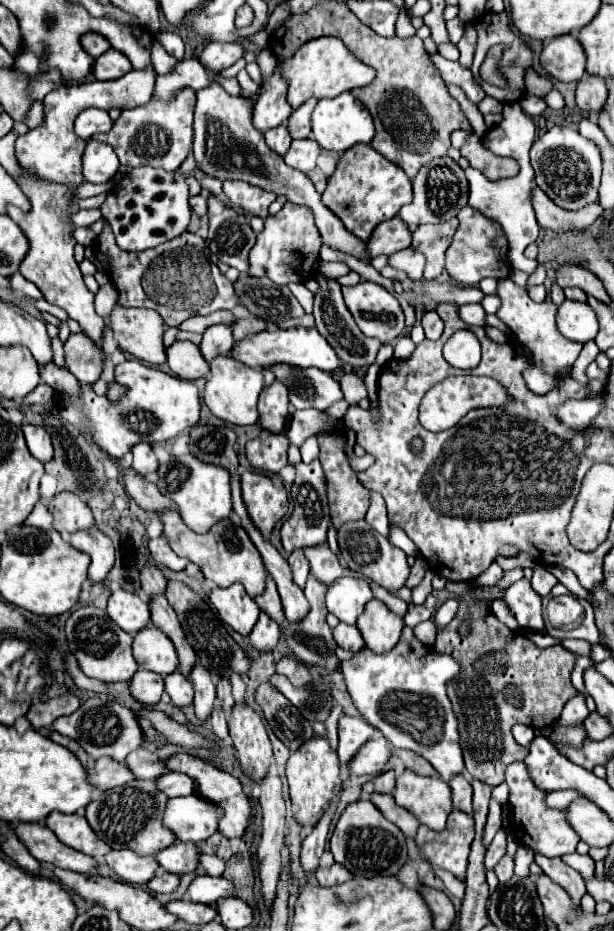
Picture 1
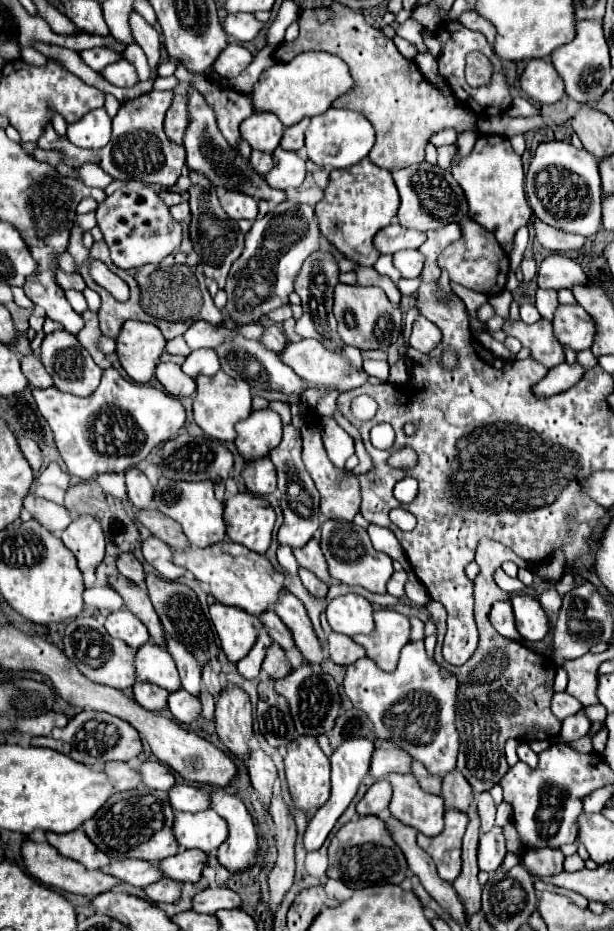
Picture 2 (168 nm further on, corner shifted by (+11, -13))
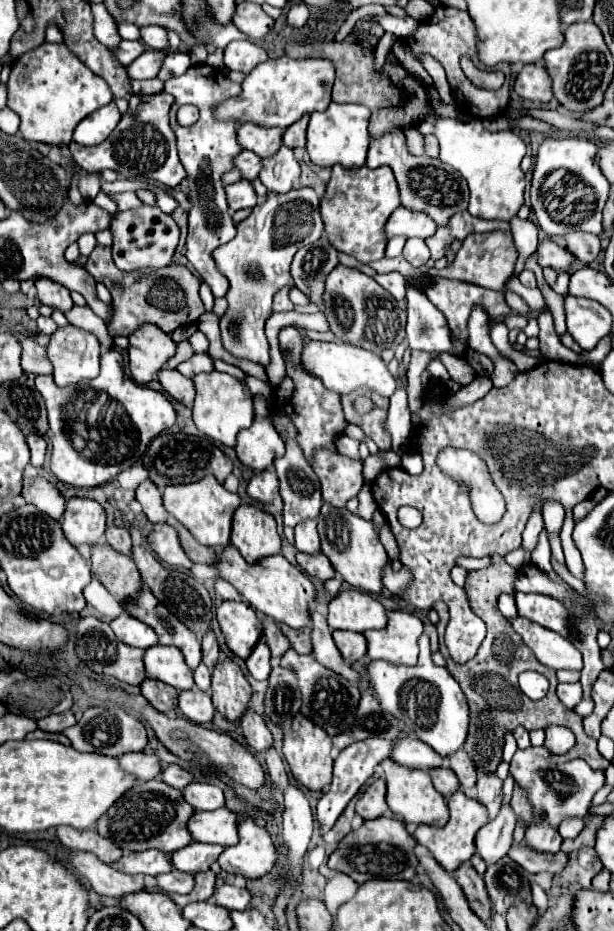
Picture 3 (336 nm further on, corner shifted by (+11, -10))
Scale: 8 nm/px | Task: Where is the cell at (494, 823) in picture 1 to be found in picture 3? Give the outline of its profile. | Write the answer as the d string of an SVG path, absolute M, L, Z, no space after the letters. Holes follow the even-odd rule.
M481 774L475 784L475 798L489 810L489 820L497 816L503 800L503 780L497 774Z

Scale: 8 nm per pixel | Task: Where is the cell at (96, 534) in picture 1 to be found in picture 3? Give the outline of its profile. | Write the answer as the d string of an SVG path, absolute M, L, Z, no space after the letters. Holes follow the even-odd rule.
M69 498L61 520L67 540L79 550L97 544L99 536L105 532L105 510L97 500L91 498Z

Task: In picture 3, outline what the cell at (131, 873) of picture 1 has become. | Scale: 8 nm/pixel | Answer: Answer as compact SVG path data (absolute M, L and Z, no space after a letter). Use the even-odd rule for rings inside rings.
M161 850L131 852L111 866L117 868L119 872L125 872L125 874L151 874L151 876L169 872L173 868L171 856L167 852L161 852Z

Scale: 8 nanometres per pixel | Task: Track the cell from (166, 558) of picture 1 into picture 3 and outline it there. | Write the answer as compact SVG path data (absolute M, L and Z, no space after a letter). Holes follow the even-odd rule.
M165 524L159 530L153 530L147 536L147 542L151 544L151 548L155 550L155 554L159 556L161 562L165 562L169 566L183 566L183 568L191 568L193 566L193 562L189 560L189 556L181 548L177 530L173 526Z

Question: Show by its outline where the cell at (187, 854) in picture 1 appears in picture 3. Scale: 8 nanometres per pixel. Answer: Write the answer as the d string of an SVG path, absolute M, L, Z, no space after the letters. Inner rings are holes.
M191 842L189 846L173 852L173 866L181 872L197 874L205 872L211 868L211 864L219 858L223 852L223 846L217 844L201 844L201 842Z

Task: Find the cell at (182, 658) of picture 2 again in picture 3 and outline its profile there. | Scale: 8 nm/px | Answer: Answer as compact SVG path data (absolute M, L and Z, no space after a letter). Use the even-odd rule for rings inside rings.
M145 584L133 598L127 598L123 602L123 608L133 618L151 626L159 636L159 644L177 646L183 652L185 662L191 670L199 666L201 642L197 640L195 632L189 630L181 620L177 620L177 616L173 616L173 612L169 612Z

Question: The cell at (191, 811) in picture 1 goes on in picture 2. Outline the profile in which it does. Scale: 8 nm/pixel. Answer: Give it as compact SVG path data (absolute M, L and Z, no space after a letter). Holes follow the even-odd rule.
M213 809L175 813L173 835L181 849L201 849L209 853L227 839L227 823Z

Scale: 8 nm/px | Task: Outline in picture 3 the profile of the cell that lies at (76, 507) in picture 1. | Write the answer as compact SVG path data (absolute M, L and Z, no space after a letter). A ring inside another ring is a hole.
M43 476L23 480L23 498L28 504L35 504L47 516L53 516L53 520L59 520L63 516L65 498L57 486Z

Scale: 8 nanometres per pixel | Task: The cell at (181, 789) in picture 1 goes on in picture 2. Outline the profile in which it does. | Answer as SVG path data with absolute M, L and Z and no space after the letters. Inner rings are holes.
M173 785L169 789L169 803L175 811L203 811L209 809L209 795L205 789L193 785Z

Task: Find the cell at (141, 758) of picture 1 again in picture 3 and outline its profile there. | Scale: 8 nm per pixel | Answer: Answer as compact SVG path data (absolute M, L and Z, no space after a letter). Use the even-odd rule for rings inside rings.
M167 764L167 766L163 768L163 772L161 772L159 780L167 782L167 784L169 784L169 786L173 786L173 788L183 790L187 784L191 784L191 782L193 782L193 774L191 774L189 770L185 770L185 768L177 766L177 764Z

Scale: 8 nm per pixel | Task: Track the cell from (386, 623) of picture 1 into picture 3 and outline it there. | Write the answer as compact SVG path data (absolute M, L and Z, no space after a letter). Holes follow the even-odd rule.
M387 612L389 624L383 630L365 632L367 656L371 660L389 660L395 664L417 664L417 640L423 634L423 622L411 612Z

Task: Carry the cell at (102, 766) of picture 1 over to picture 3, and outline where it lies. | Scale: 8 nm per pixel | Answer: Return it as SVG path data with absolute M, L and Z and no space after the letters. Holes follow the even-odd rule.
M137 752L137 754L125 754L119 758L121 768L125 768L125 772L137 776L137 782L147 782L153 780L161 774L161 762L157 756L147 756L145 752Z

